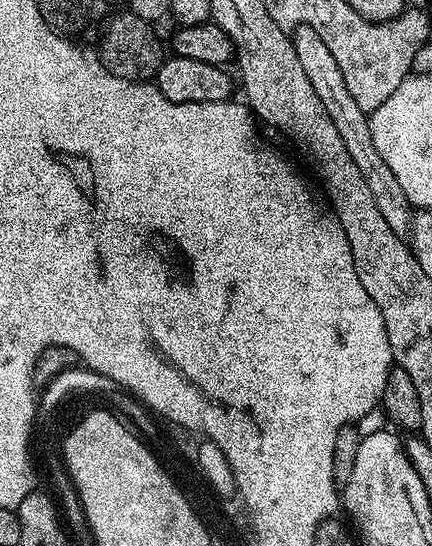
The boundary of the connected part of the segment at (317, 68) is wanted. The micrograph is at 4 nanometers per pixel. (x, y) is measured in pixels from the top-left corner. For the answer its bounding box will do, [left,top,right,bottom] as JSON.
[293,24,413,237]

